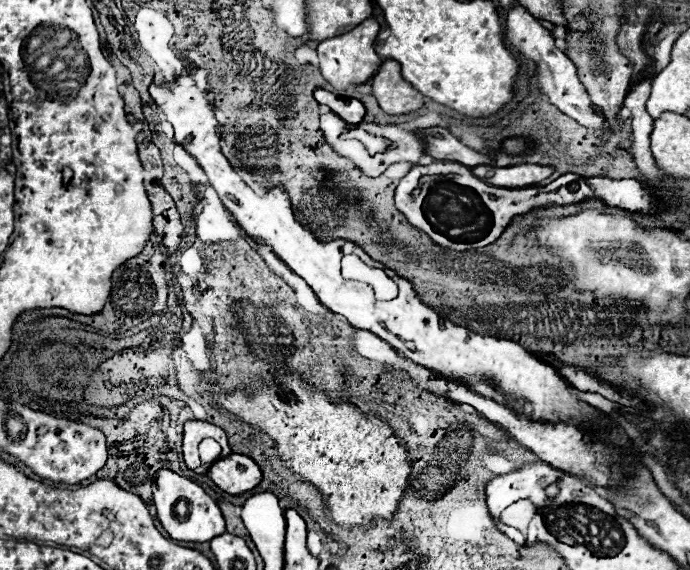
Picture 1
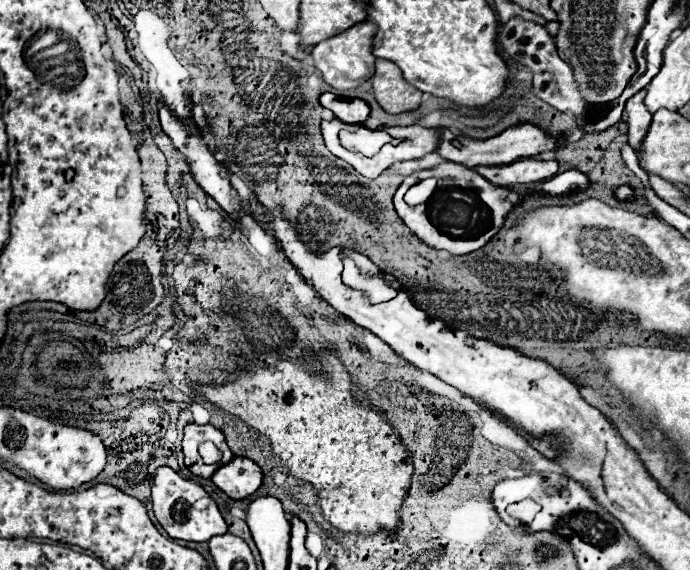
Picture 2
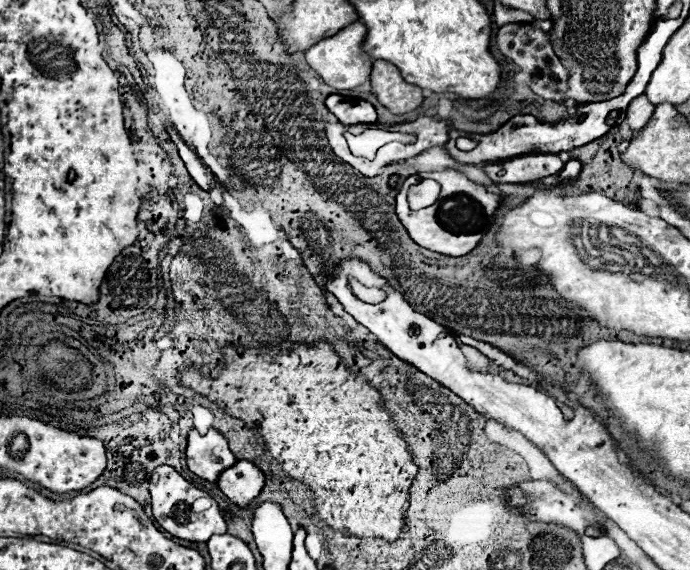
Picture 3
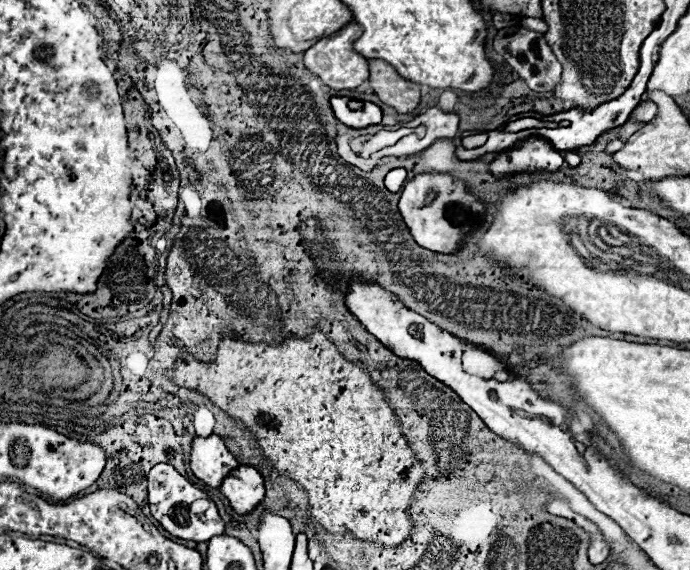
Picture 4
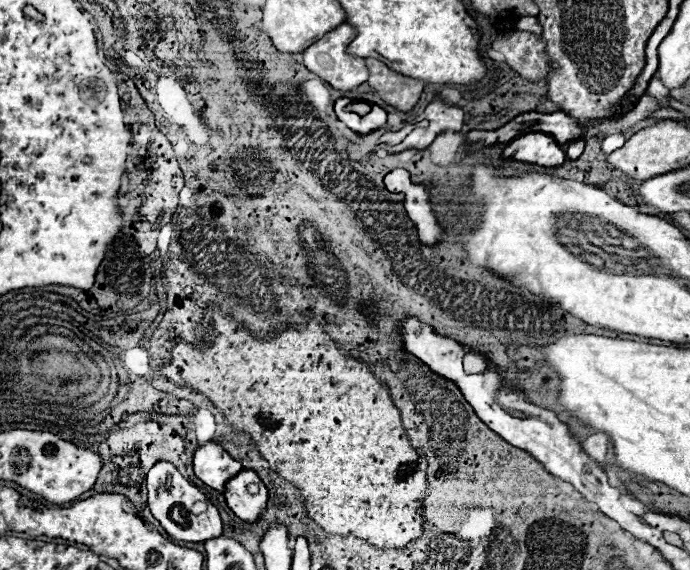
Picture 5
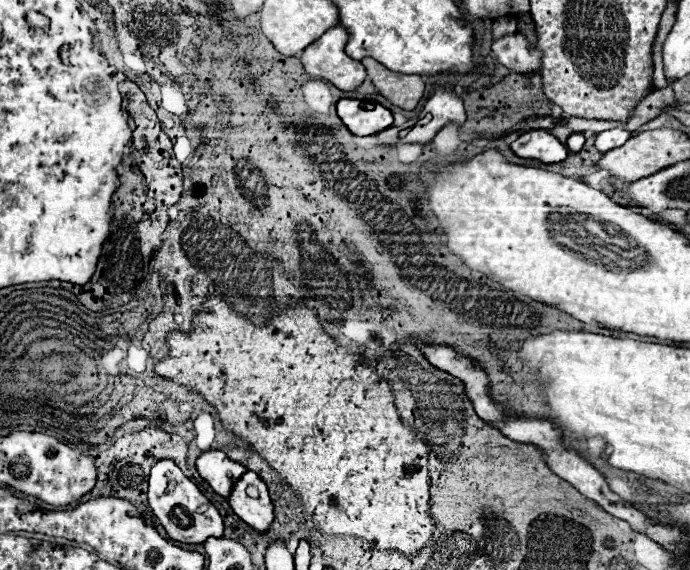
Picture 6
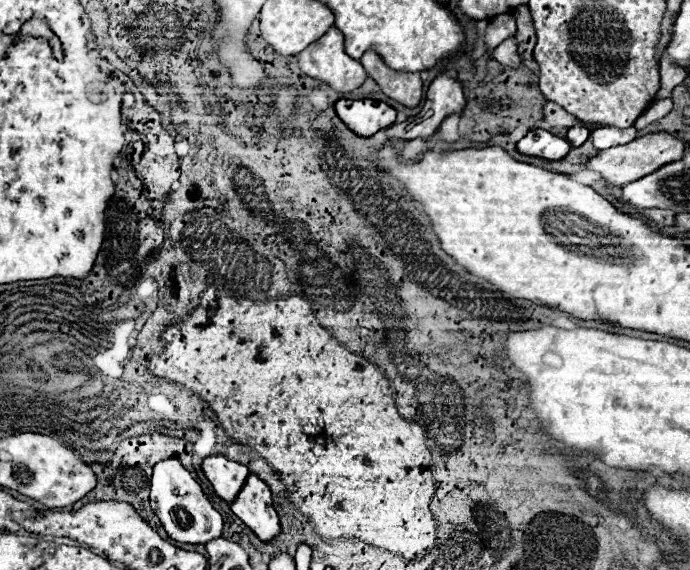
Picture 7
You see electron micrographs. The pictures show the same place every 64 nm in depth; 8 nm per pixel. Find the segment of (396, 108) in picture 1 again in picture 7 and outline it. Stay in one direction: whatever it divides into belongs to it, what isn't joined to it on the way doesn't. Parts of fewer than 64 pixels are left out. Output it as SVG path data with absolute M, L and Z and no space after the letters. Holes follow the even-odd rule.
M372 50L364 52L360 62L388 98L392 98L392 100L396 100L396 102L400 102L408 108L414 108L414 106L420 104L420 100L422 100L422 80L420 80L418 72L392 70Z

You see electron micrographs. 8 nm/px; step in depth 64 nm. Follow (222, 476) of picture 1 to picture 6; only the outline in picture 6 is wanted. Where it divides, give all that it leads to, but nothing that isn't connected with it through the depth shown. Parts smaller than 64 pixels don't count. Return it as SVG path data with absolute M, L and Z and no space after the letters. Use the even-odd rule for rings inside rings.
M252 470L244 472L244 478L240 478L236 486L232 488L228 502L232 510L236 512L236 516L240 516L254 530L264 532L272 524L274 514L272 514L272 502L268 496L268 488L258 478L256 472ZM250 490L254 490L256 494L252 494Z

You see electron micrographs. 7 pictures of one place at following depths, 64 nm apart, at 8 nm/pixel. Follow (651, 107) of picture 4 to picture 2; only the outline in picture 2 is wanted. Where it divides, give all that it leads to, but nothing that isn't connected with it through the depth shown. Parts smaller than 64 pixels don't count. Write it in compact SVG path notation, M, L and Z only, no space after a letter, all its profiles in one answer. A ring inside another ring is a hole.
M644 88L640 90L640 94L636 94L634 98L626 100L626 112L628 112L628 144L632 146L634 152L640 150L638 142L644 142L650 122L652 122L652 114L646 110L644 106Z

